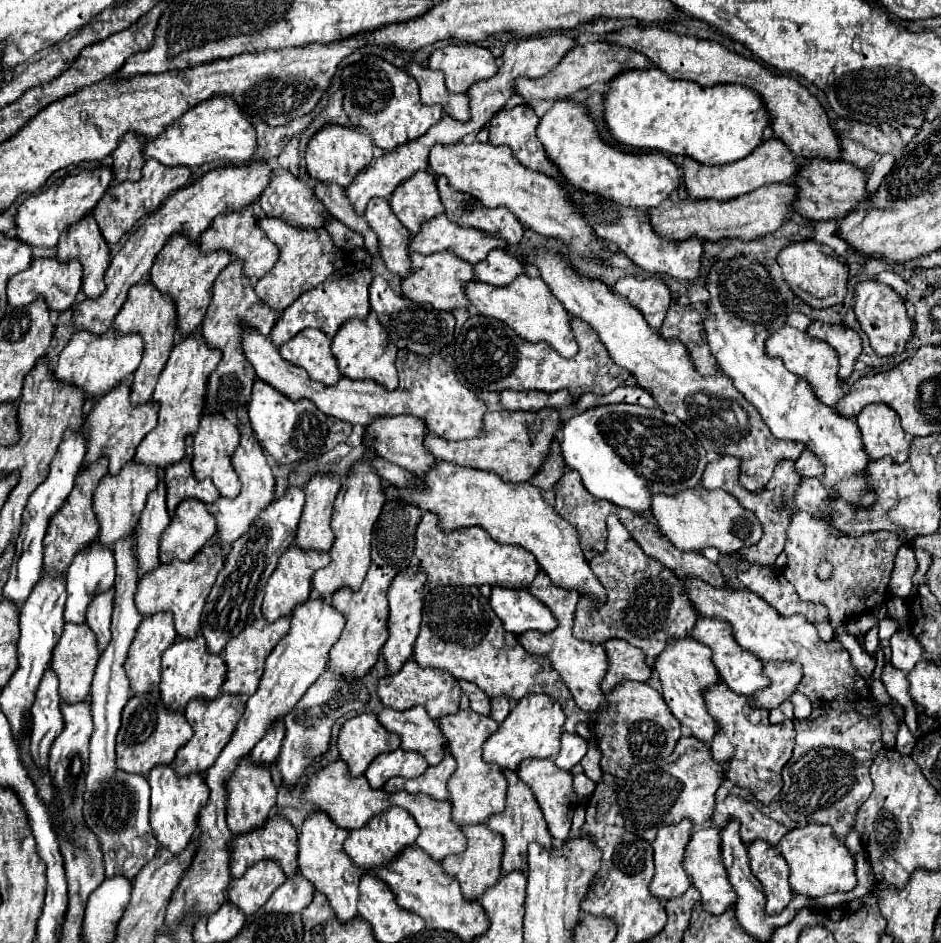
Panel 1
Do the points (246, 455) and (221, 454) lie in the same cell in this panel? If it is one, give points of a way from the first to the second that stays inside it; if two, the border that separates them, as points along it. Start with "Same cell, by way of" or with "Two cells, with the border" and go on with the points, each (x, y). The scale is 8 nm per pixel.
Two cells, with the border (221, 496), (236, 498), (241, 491), (239, 477), (232, 465), (232, 455), (238, 450), (242, 435)

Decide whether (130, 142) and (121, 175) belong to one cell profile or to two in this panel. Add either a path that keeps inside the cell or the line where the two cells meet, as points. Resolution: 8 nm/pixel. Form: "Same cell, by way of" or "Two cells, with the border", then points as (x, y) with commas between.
Same cell, by way of (121, 157)

